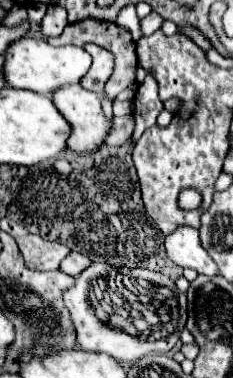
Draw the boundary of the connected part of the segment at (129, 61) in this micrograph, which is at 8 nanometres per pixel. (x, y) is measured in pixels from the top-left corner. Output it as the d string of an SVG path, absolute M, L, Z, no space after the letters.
M84 19L80 23L74 23L74 25L68 25L62 35L58 37L52 37L48 39L50 45L66 45L66 43L72 43L72 45L86 45L86 43L96 43L108 51L114 53L116 57L116 67L114 67L114 73L112 77L108 79L106 87L104 87L104 95L108 99L114 99L120 91L124 91L126 87L134 85L136 81L136 67L138 67L138 57L136 57L136 43L132 41L130 33L126 29L120 29L116 23L108 23L108 21L96 21L96 19Z

